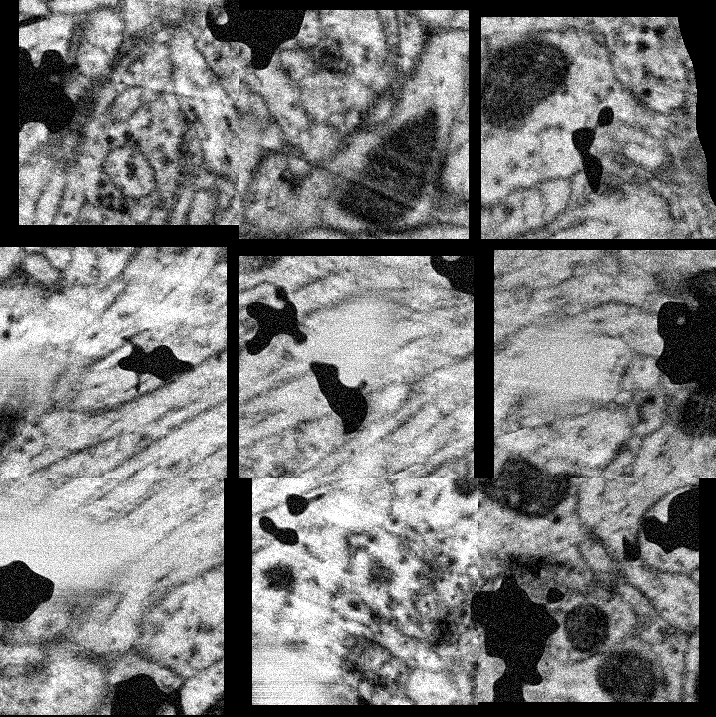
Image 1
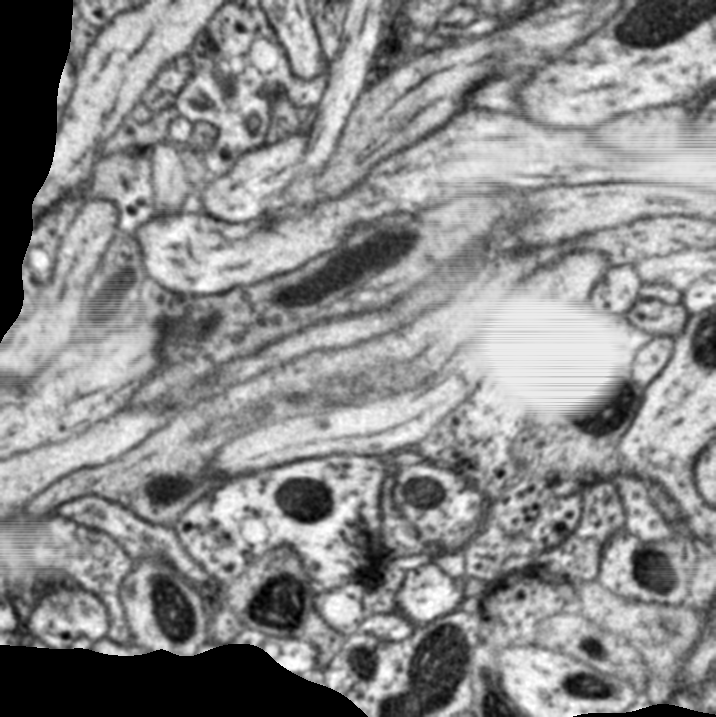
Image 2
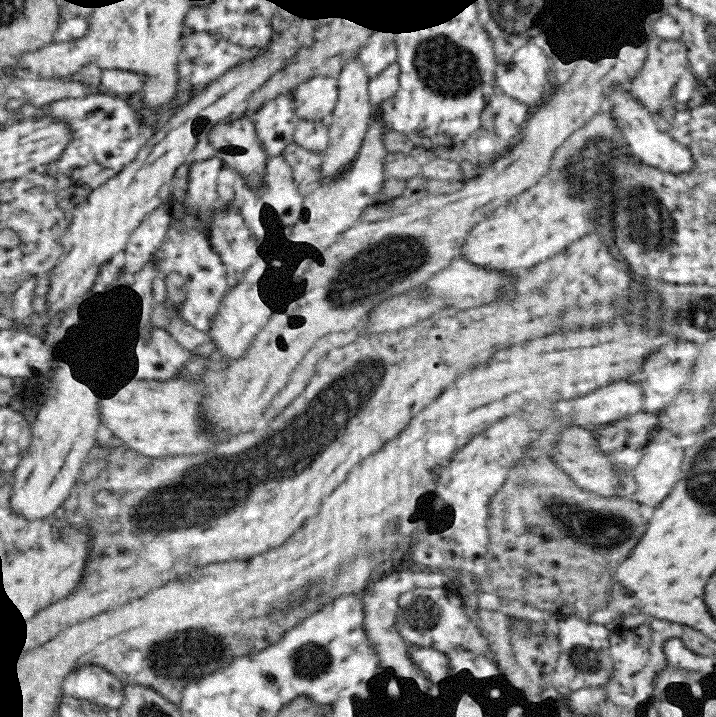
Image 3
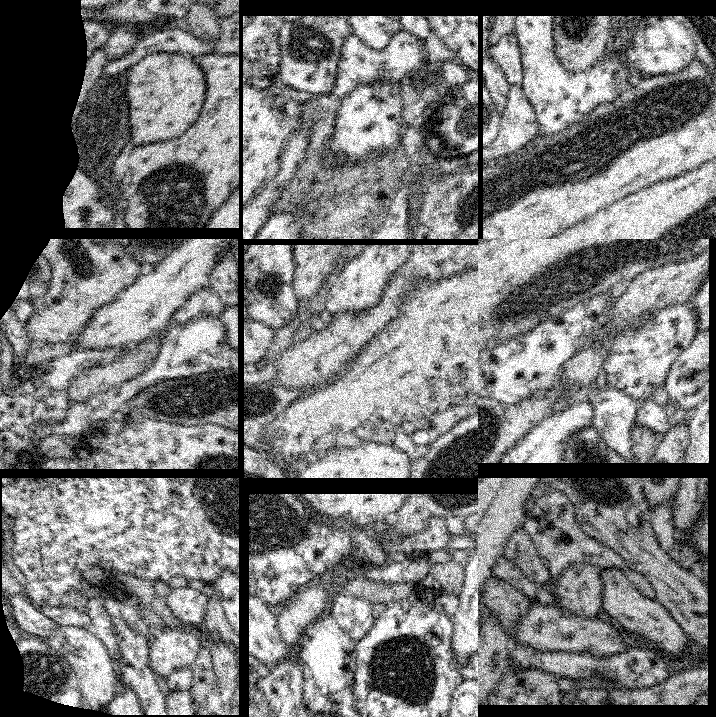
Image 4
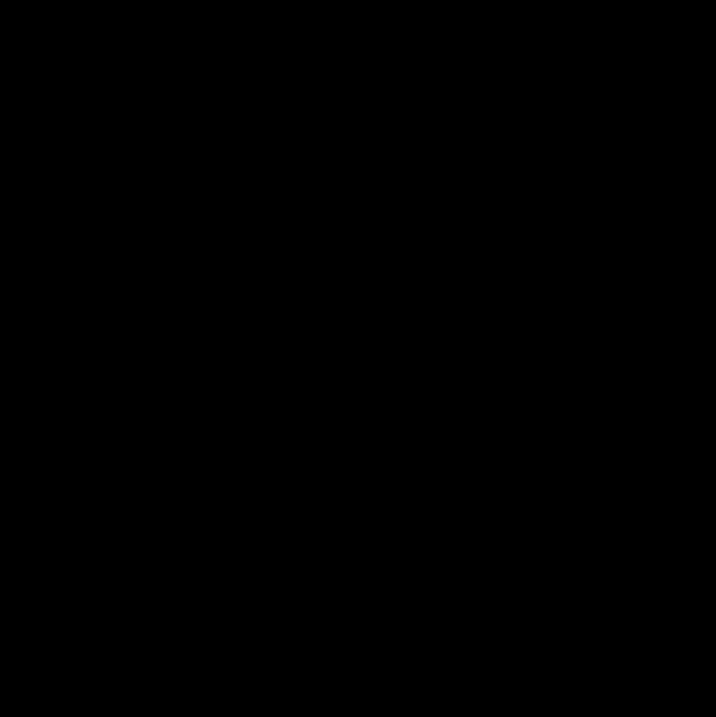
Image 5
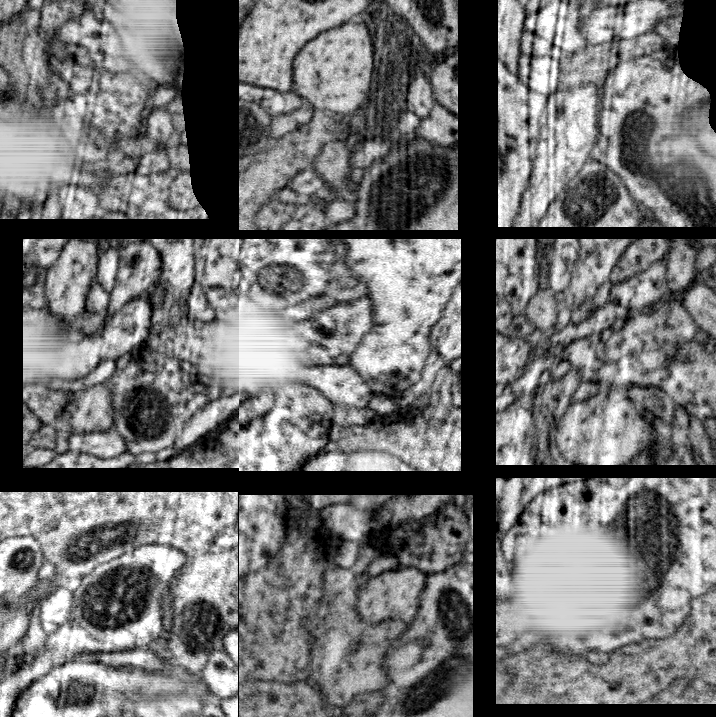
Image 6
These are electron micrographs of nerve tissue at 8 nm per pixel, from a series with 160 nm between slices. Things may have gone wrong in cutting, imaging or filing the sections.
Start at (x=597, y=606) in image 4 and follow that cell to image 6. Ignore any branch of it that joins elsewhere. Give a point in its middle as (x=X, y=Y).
(x=133, y=325)

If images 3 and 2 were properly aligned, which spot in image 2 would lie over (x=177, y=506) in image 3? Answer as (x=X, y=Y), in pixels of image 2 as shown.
(x=178, y=335)

